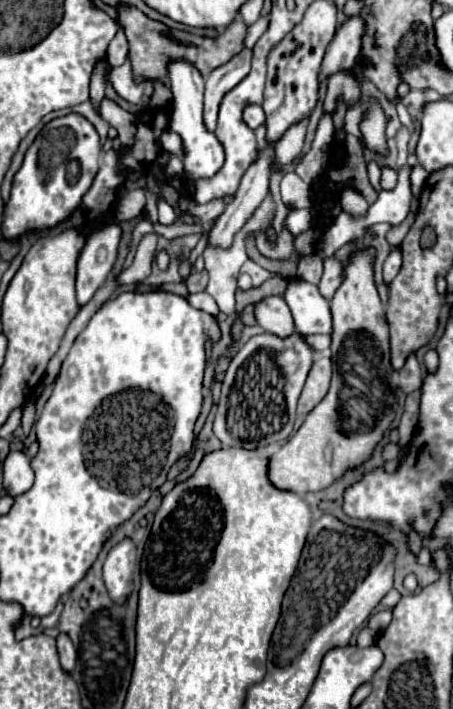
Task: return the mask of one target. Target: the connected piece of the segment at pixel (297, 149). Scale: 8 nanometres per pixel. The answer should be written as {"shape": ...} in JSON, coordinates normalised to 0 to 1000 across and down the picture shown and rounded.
{"shape":[[[669,168],[669,173],[651,173],[651,179],[638,179],[634,190],[625,190],[616,202],[607,202],[607,241],[616,241],[638,230],[651,230],[664,221],[678,173],[682,168]]]}

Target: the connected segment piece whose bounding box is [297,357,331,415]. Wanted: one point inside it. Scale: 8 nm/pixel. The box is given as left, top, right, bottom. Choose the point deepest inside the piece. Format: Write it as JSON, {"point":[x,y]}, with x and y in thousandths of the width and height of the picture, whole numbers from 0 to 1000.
{"point":[700,540]}

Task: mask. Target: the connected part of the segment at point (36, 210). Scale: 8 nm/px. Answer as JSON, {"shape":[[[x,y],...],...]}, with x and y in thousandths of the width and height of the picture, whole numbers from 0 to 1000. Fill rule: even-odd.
{"shape":[[[174,159],[108,171],[55,216],[55,227],[29,252],[24,278],[11,289],[11,309],[2,317],[7,334],[33,340],[46,329],[99,326],[148,309],[179,289],[183,275],[210,252],[219,216],[219,188]]]}

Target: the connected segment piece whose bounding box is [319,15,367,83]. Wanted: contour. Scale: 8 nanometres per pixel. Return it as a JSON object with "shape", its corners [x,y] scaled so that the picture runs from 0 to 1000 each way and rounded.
{"shape":[[[770,21],[744,41],[740,52],[722,66],[722,78],[713,80],[713,94],[704,103],[704,117],[722,109],[740,106],[753,97],[779,97],[797,83],[797,61],[810,47],[810,32],[792,27],[792,21]]]}

